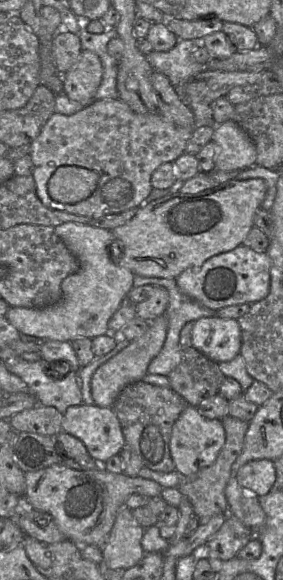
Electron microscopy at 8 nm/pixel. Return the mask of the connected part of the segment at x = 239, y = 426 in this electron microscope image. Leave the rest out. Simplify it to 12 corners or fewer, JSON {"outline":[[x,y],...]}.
{"outline":[[221,419],[216,461],[181,477],[180,493],[200,521],[228,514],[225,489],[249,422]]}

